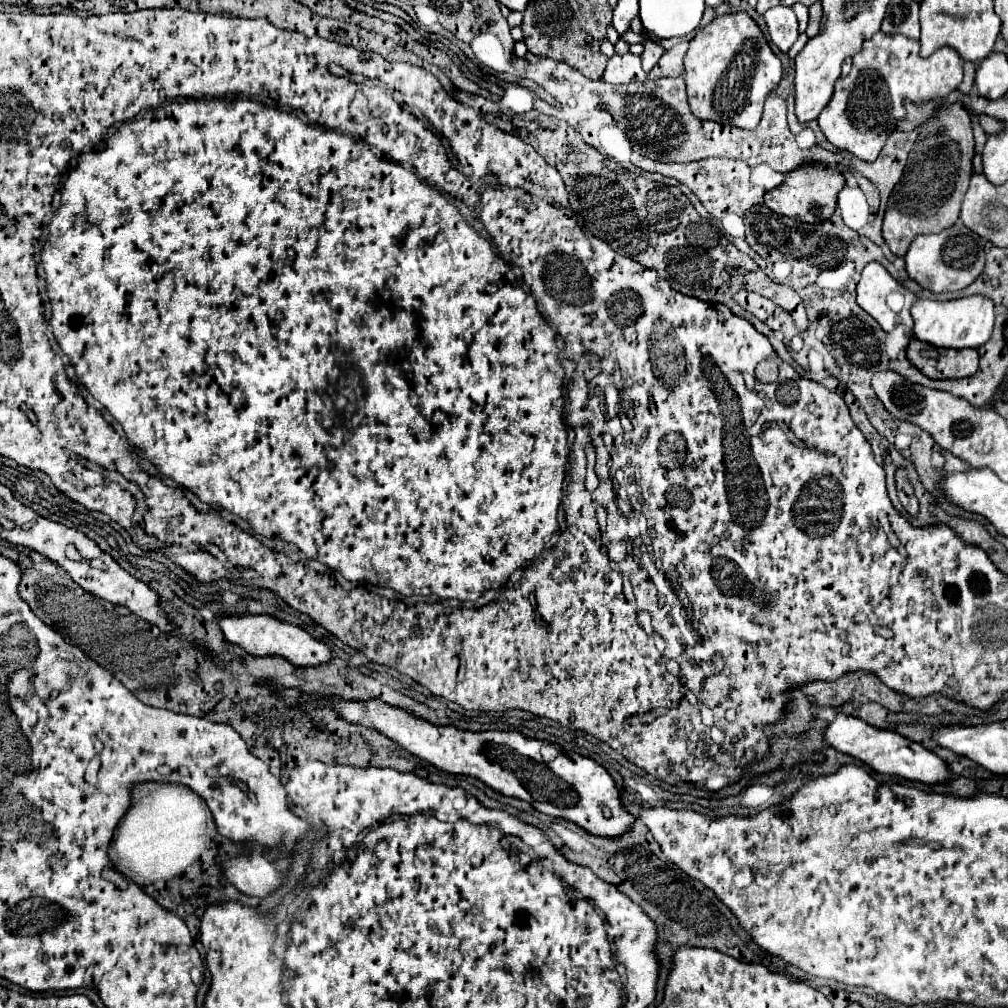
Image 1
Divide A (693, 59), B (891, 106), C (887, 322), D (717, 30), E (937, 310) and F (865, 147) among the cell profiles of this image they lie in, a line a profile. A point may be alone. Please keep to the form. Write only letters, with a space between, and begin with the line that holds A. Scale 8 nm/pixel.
A D
B F
C
E

